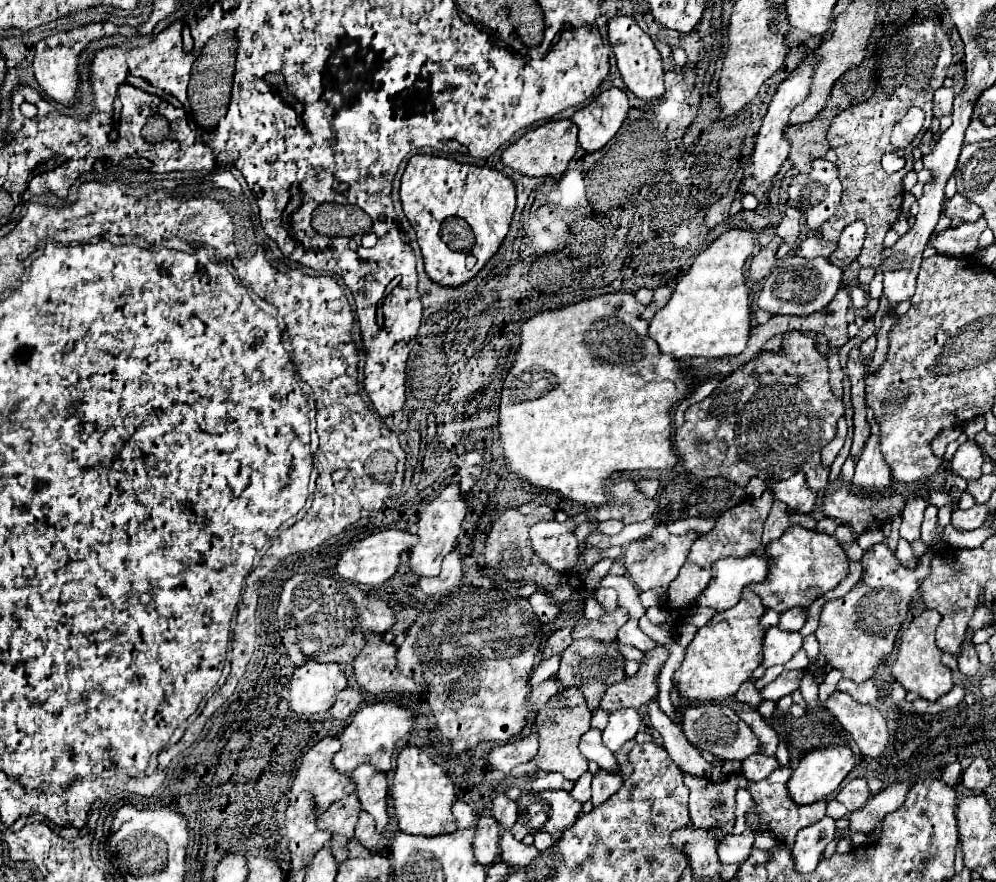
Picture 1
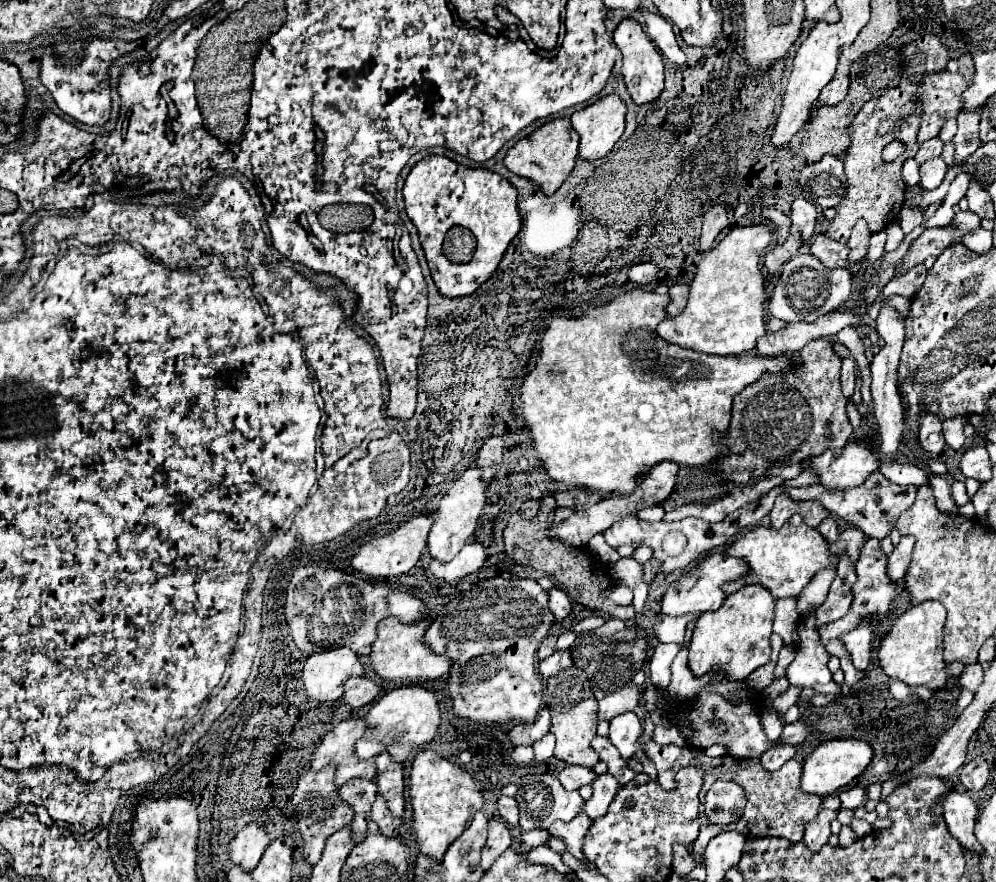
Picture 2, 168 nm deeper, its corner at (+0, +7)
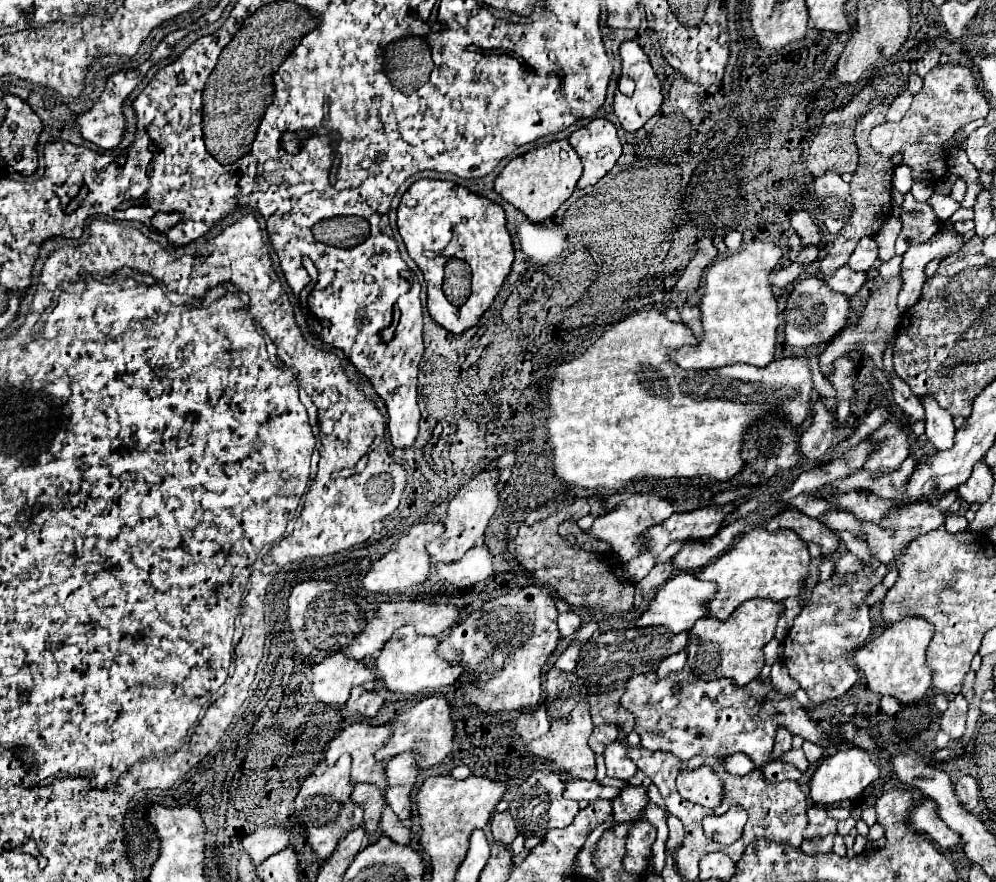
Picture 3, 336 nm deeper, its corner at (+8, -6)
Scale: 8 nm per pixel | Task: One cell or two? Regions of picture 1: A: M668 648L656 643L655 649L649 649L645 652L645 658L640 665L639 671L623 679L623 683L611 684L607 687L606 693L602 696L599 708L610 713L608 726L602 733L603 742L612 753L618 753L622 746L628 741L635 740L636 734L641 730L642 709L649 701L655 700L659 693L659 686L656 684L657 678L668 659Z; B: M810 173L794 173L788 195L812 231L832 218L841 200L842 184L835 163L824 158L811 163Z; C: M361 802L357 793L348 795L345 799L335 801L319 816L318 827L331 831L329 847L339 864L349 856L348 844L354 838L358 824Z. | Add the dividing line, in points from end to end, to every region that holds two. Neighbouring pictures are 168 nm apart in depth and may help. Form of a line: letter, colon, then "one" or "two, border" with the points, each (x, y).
A: two, border (640, 711), (632, 707), (625, 707), (614, 710), (610, 714)
B: one
C: one

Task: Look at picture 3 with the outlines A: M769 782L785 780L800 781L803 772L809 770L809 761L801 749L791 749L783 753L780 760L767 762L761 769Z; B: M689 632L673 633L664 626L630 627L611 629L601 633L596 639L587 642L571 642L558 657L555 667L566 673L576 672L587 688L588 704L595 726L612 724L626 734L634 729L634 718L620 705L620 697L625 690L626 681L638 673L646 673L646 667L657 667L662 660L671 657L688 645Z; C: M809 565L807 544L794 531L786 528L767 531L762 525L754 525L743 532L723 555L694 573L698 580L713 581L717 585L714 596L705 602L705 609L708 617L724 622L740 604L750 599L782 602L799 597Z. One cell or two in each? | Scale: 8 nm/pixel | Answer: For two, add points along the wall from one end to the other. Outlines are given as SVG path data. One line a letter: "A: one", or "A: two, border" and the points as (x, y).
A: two, border (780, 760), (789, 762), (802, 772)
B: two, border (585, 642), (579, 652), (574, 668), (575, 671)
C: one

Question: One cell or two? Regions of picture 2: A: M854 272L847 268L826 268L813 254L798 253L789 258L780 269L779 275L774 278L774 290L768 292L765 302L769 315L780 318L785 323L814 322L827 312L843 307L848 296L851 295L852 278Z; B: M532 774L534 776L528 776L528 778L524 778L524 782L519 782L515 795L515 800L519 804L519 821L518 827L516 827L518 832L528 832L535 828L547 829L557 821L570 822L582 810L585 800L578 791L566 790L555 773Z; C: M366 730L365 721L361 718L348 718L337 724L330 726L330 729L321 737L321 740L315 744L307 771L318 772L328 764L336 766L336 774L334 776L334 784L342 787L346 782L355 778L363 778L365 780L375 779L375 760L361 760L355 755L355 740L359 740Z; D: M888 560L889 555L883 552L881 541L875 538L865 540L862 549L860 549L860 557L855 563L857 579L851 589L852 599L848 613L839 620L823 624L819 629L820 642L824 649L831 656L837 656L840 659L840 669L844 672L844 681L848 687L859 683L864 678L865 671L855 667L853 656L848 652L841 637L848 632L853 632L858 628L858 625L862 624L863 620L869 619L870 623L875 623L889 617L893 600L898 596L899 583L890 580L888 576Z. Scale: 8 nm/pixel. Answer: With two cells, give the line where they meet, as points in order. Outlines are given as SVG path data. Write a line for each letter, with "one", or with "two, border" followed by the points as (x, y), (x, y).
A: one
B: one
C: one
D: one

